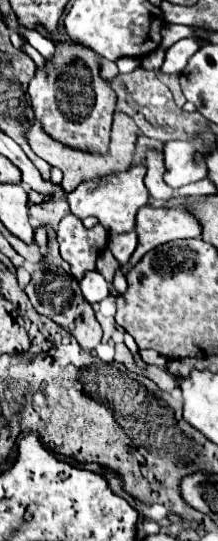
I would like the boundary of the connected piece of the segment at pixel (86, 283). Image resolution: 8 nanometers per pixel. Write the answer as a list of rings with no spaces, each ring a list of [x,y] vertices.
[[[89,271],[81,281],[79,281],[81,293],[89,303],[99,303],[109,295],[109,283],[103,279],[99,271]]]

